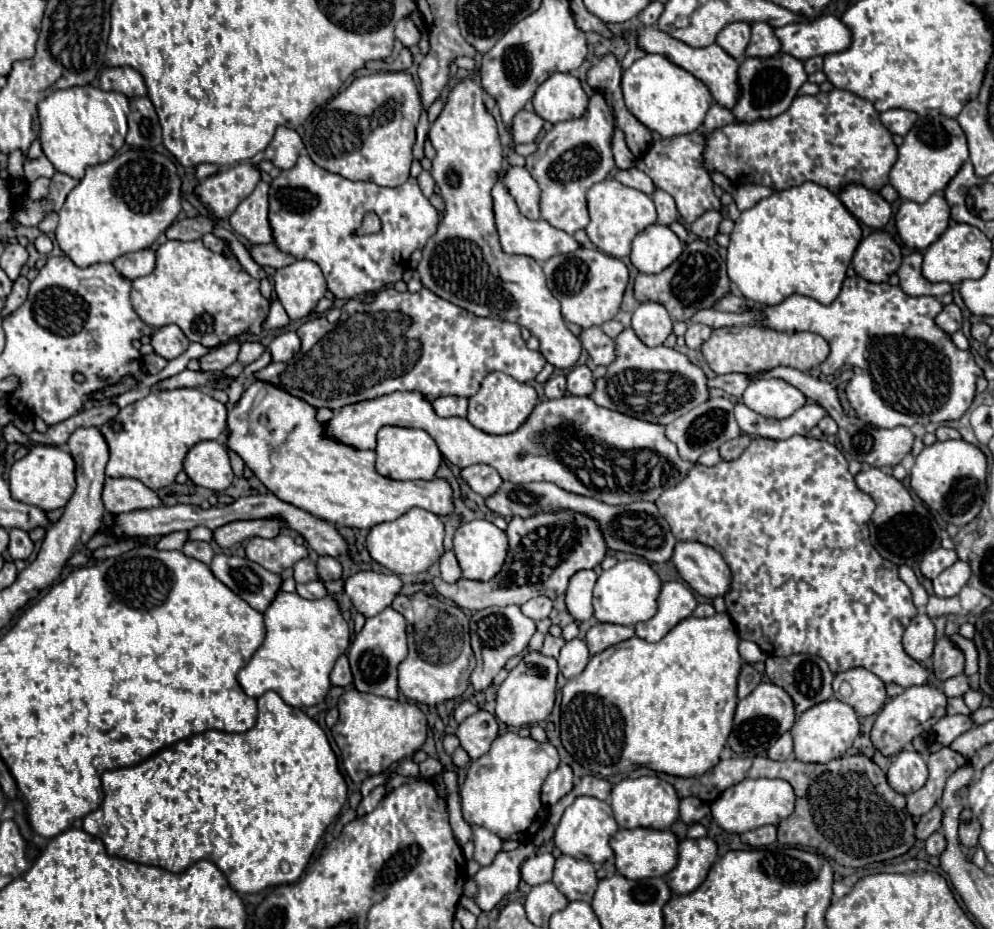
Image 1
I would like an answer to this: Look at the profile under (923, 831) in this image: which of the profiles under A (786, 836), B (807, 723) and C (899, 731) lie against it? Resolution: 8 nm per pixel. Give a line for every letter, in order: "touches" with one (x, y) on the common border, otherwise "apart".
A: touches (915, 830)
B: apart
C: apart

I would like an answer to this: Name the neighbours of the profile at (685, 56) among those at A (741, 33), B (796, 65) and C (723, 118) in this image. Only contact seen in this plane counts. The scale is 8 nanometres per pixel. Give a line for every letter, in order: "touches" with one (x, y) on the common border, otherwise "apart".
A: touches (726, 52)
B: touches (738, 84)
C: touches (721, 105)

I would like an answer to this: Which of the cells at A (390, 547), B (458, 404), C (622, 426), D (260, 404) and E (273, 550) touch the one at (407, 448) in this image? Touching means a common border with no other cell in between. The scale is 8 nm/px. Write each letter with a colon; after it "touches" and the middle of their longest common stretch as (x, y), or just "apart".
A: apart
B: apart
C: touches (410, 427)
D: touches (394, 478)
E: apart

